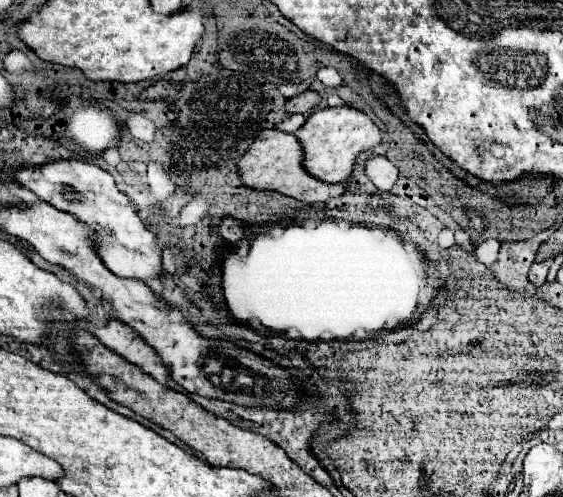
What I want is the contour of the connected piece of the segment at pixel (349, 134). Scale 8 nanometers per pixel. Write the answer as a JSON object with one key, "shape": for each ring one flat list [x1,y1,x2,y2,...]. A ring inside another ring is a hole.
{"shape":[[337,106,337,108,325,108,313,112,307,118,307,122,297,130,295,136,301,142,301,148,305,150,305,158,303,158,305,170,313,178,329,184,345,182,353,172,357,154,375,148,381,142,381,130,371,122,367,114,351,106]]}

